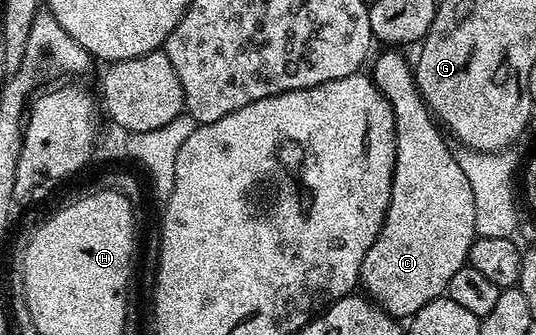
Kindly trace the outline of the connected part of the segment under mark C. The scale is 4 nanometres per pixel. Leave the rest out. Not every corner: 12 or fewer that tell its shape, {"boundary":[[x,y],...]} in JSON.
{"boundary":[[373,57],[392,194],[360,284],[409,318],[467,267],[476,202],[411,61]]}

